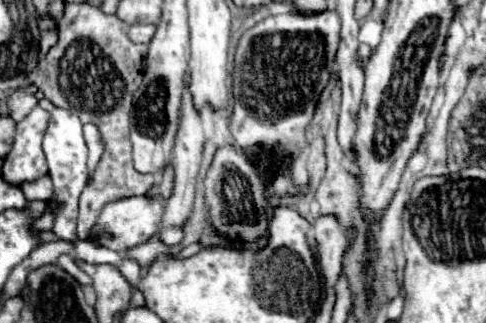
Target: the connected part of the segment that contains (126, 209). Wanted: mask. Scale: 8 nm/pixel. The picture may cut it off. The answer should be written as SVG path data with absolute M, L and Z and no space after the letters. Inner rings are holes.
M129 197L125 201L113 201L105 205L97 225L101 225L101 245L119 253L125 253L131 247L137 247L153 237L161 225L163 217L163 203L159 199L149 197Z

